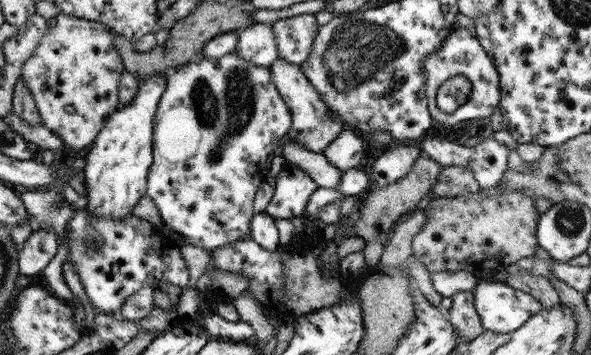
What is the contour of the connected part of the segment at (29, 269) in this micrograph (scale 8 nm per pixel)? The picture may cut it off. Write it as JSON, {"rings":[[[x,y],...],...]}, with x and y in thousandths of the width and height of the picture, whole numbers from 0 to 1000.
{"rings":[[[59,642],[32,696],[32,752],[39,775],[64,775],[83,746],[98,701],[96,662],[86,645]]]}

